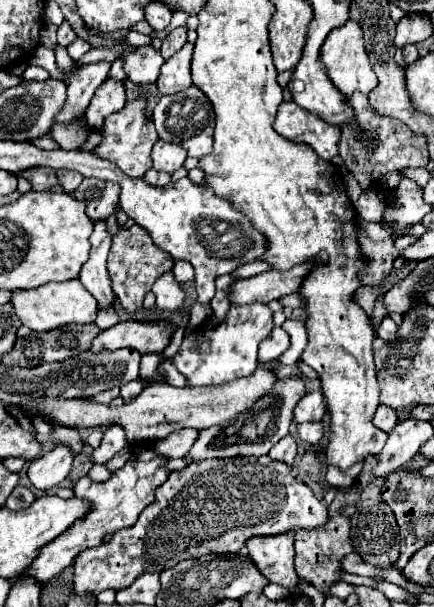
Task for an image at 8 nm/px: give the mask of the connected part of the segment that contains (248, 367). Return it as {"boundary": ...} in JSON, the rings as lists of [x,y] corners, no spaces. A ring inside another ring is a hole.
{"boundary":[[[232,304],[226,318],[214,326],[198,326],[184,334],[184,342],[172,364],[186,376],[188,386],[224,384],[242,376],[250,376],[258,366],[258,344],[270,336],[274,328],[272,310],[264,304]]]}

